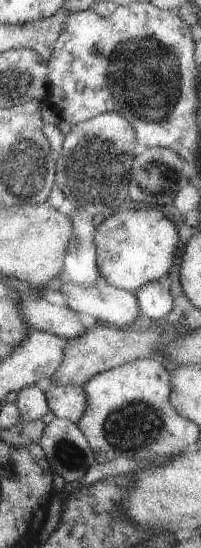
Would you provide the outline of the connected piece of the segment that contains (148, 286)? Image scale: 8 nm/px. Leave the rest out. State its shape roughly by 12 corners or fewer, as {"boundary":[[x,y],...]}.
{"boundary":[[169,279],[146,281],[133,292],[139,312],[160,322],[170,312]]}

